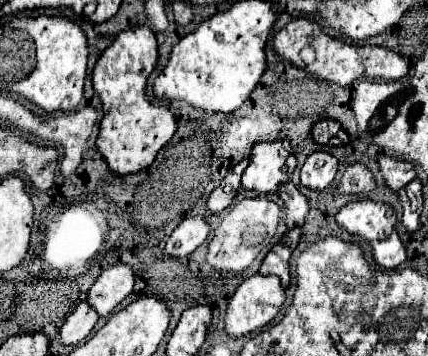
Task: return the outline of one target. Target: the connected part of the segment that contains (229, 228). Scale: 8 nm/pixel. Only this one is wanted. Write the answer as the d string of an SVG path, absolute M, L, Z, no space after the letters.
M245 198L241 200L219 224L215 230L209 250L207 250L207 262L215 270L227 270L227 272L241 272L245 270L261 250L265 250L279 226L279 216L281 216L281 206L267 198Z

